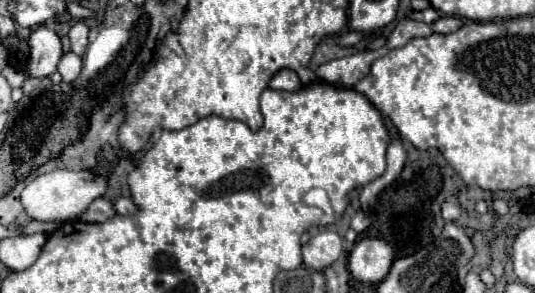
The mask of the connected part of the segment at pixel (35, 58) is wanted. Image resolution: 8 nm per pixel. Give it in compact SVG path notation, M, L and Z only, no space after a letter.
M41 25L39 29L33 29L29 47L31 47L31 57L27 63L27 75L37 79L51 77L57 71L57 63L63 55L59 37L49 27Z

